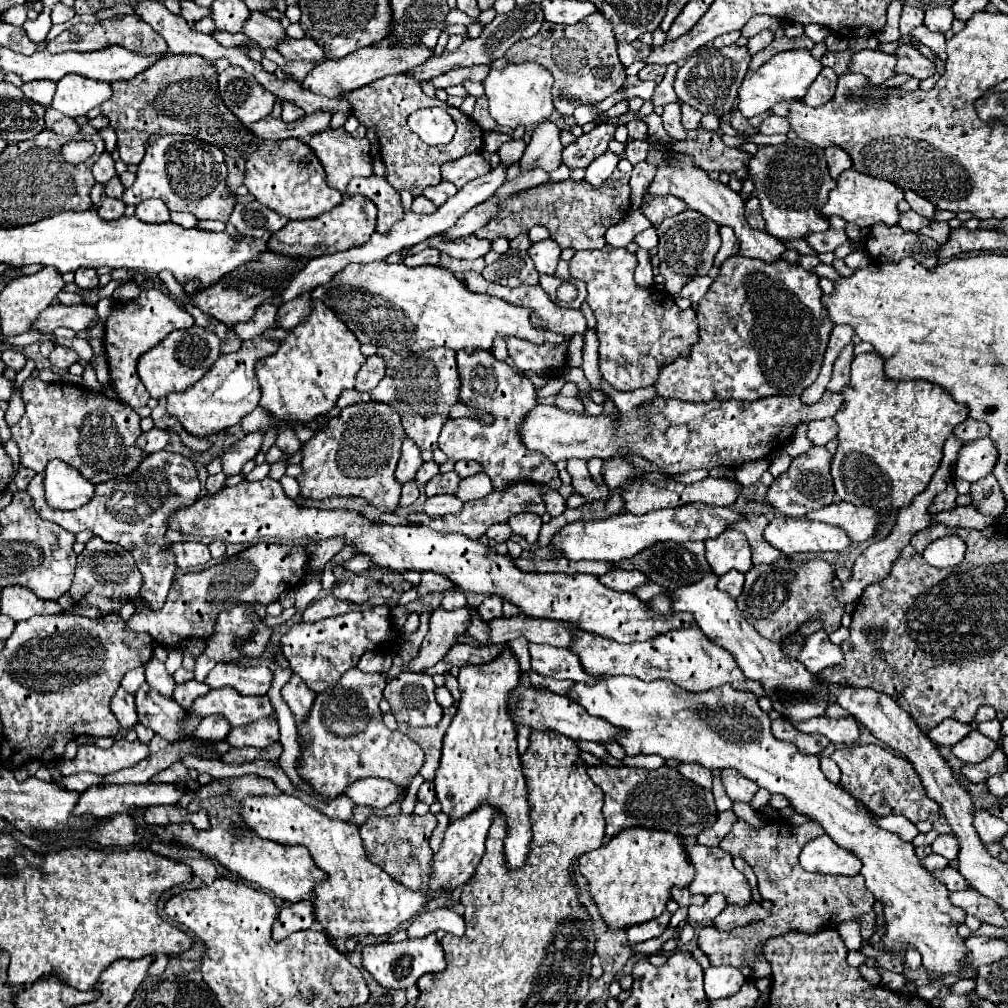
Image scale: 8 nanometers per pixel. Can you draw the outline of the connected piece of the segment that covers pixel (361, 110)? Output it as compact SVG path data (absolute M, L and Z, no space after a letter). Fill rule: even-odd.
M397 74L397 76L375 80L347 94L347 100L351 102L351 114L359 118L359 122L365 128L375 130L377 140L379 140L379 154L385 164L385 174L387 174L385 178L397 192L409 190L413 196L419 196L423 194L427 186L437 186L441 182L443 162L451 162L465 154L475 154L483 150L483 130L475 126L475 122L469 116L465 116L461 110L449 106L447 102L439 102L437 98L425 96L419 82L407 74ZM431 106L445 106L447 114L451 114L451 118L457 124L457 132L449 144L427 146L407 126L409 114L413 114L419 108L431 108Z

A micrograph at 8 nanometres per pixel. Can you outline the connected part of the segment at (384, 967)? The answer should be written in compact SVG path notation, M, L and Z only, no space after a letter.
M429 934L427 938L409 938L403 942L385 942L385 944L373 944L363 948L363 968L385 988L409 988L415 986L415 982L429 972L443 972L445 970L445 956L443 948L437 942L435 934Z

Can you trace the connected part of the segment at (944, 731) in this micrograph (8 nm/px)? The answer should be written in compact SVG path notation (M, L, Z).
M943 720L939 726L935 726L927 736L939 744L939 746L953 746L957 744L961 738L965 738L971 732L969 724L963 722L955 722L955 720Z

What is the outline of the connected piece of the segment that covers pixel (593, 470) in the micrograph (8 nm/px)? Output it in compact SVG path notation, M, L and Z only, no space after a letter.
M591 458L588 460L588 470L591 474L591 477L597 484L604 484L602 477L602 468L604 461L600 458Z

